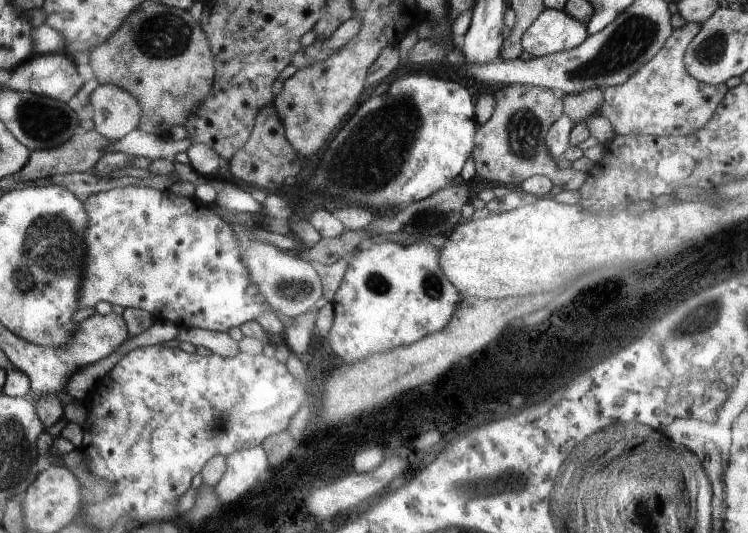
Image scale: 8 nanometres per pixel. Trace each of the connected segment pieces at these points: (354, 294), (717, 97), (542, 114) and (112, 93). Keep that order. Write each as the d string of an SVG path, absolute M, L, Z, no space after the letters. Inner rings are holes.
M384 241L380 244L371 245L367 250L357 252L355 256L347 259L347 267L345 268L342 280L339 287L336 289L331 304L333 320L332 325L329 327L326 334L327 342L331 350L340 356L345 363L355 362L356 360L365 358L367 355L375 353L382 353L396 346L405 346L412 342L419 341L425 335L440 331L443 326L447 325L451 320L453 313L456 312L457 302L462 298L459 298L459 291L453 286L452 282L449 282L447 276L445 276L442 268L439 264L440 250L431 244L425 244L425 242L416 242L412 245L401 246L394 242Z
M685 23L674 30L659 52L620 85L602 88L603 100L598 110L611 123L615 135L653 135L682 137L700 129L728 92L724 84L708 85L694 79L684 65L688 42L700 32L697 23Z
M509 83L492 94L494 107L491 116L476 128L472 161L474 172L485 182L495 182L497 186L521 184L533 175L553 178L553 184L561 184L565 190L578 190L587 178L586 173L575 169L559 169L555 159L548 153L544 138L548 129L564 114L563 93L533 85ZM569 172L573 178L569 178Z
M99 84L90 94L90 104L94 108L92 119L96 122L96 129L107 138L116 141L138 126L141 112L139 101L130 92L114 84Z

